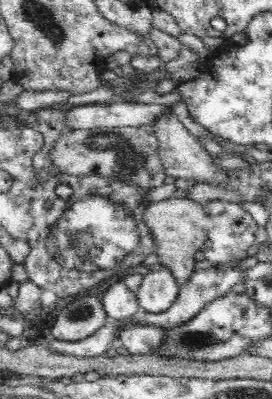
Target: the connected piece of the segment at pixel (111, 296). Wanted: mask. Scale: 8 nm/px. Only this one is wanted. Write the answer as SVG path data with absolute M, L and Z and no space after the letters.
M124 281L110 285L103 296L103 306L110 318L128 320L138 312L137 292L128 290Z

